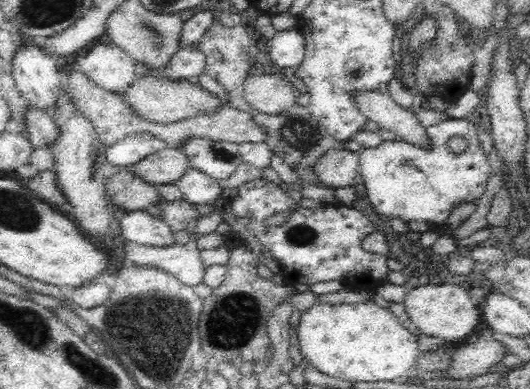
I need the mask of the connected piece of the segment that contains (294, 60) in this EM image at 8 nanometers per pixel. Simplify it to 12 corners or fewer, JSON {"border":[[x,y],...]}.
{"border":[[296,27],[277,31],[269,53],[288,71],[305,58],[305,37]]}

